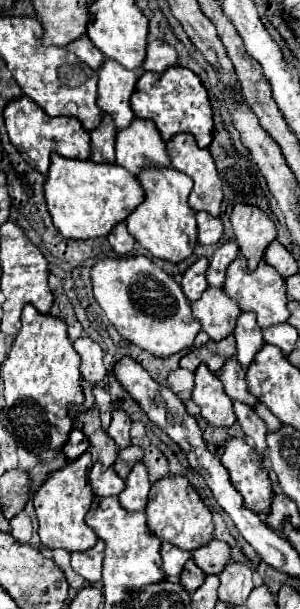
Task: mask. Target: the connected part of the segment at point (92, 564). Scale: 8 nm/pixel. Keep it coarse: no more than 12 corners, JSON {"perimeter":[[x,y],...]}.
{"perimeter":[[104,542],[72,552],[72,568],[88,582],[100,582]]}

